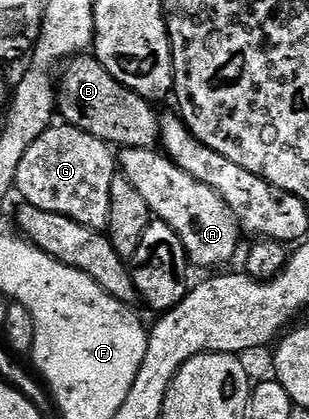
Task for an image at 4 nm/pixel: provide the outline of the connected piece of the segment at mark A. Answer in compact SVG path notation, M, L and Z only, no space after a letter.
M151 146L124 147L119 154L119 170L127 176L127 180L131 180L131 185L139 191L143 200L147 200L150 215L165 221L178 233L194 267L221 266L236 256L243 231L237 217L215 188L207 188L207 184L195 180L195 176L174 164L168 154Z

